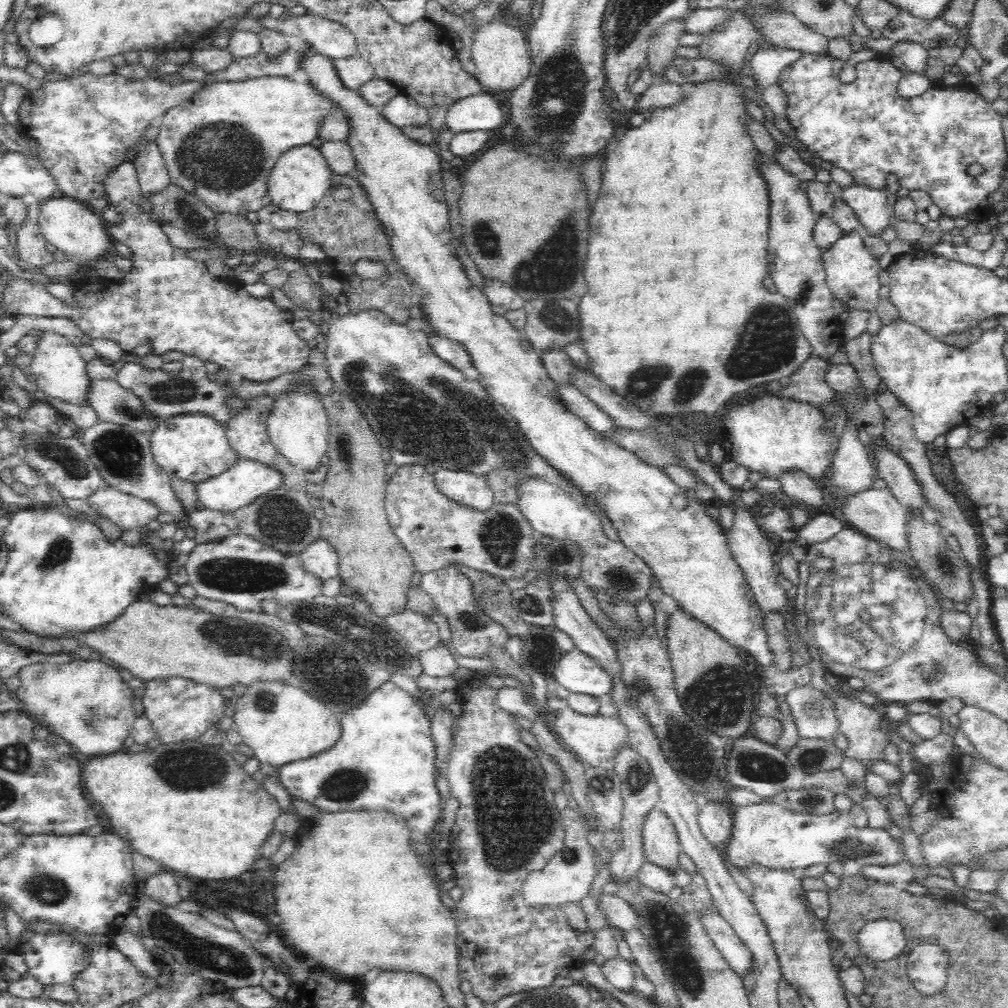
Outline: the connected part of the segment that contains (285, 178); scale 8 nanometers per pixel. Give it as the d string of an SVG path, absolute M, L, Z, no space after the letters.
M310 144L298 146L284 152L275 162L267 180L267 196L272 204L282 210L303 213L328 197L332 175L333 172L318 147Z

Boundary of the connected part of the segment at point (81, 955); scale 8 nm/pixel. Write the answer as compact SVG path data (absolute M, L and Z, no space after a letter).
M64 932L36 933L31 940L18 945L19 954L25 959L25 963L44 986L71 983L77 974L83 972L90 959L90 949L82 943L73 940L70 934Z

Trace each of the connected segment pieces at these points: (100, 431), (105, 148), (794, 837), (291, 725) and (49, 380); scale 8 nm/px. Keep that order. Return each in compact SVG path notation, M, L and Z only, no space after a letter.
M98 421L94 426L79 431L78 435L87 447L90 463L99 471L104 485L116 487L124 494L148 499L148 502L158 507L160 513L170 513L178 528L188 527L188 511L172 490L171 478L158 467L153 457L151 433L141 433L126 425Z
M88 72L74 74L64 80L44 78L41 87L28 92L19 105L19 129L23 135L38 143L37 159L50 172L50 176L56 179L58 194L87 204L94 198L107 198L103 180L126 161L128 149L135 147L143 132L157 123L173 106L188 100L194 92L200 92L206 85L203 80L171 84L155 76L134 80L117 73L96 76Z
M764 800L762 803L751 806L731 807L732 811L732 836L726 844L726 850L722 853L726 862L732 863L741 871L746 871L750 864L761 864L768 869L782 869L782 871L794 871L795 869L806 869L813 864L828 864L832 861L840 862L842 865L848 860L858 862L860 866L878 865L894 866L907 860L903 850L903 842L894 841L888 830L880 828L856 829L848 814L837 812L832 814L795 814L785 810L772 801Z
M253 682L233 703L236 704L233 723L242 737L241 743L254 750L260 763L276 769L289 762L316 756L332 748L341 737L338 716L320 699L289 682Z
M42 332L28 373L31 379L35 380L37 390L42 391L44 395L69 404L77 404L77 406L90 406L88 390L90 390L92 380L88 377L86 364L81 358L78 348L72 346L70 340L54 332Z

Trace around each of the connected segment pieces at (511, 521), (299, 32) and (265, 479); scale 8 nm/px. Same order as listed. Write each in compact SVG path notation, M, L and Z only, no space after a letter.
M405 465L400 466L394 476L387 480L384 508L398 542L402 543L406 553L410 555L414 570L421 572L422 575L455 564L488 573L505 581L523 578L524 573L532 569L535 545L533 536L536 532L532 530L516 502L508 504L494 502L486 512L480 512L456 504L444 494L440 494L434 477L428 474L422 465Z
M316 14L297 17L260 17L259 25L286 36L298 36L306 42L307 48L331 59L350 58L359 55L357 40L352 31L341 24Z
M240 459L230 470L196 485L198 508L226 513L243 509L244 506L252 504L256 498L280 488L284 483L282 482L283 478L283 473L276 468L258 462L251 462L248 459Z

